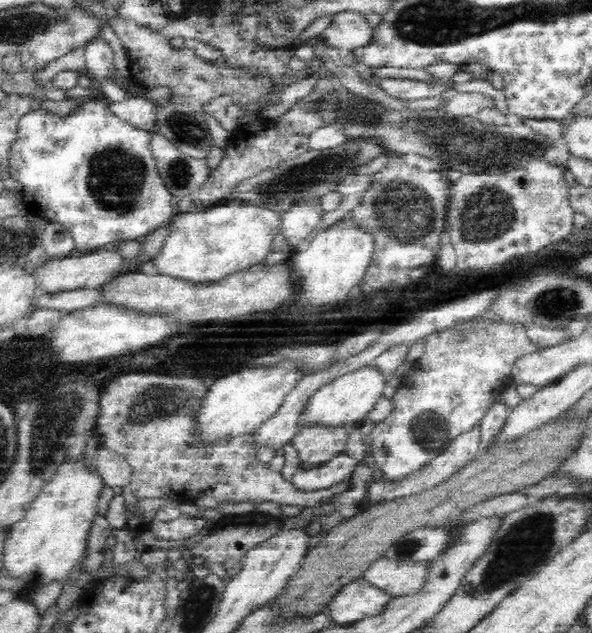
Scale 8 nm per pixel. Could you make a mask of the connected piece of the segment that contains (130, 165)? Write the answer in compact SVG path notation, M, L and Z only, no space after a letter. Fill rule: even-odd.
M104 98L96 100L87 100L80 104L78 108L70 114L60 116L54 110L45 108L36 108L34 111L28 111L17 122L17 132L14 140L10 142L6 152L6 168L14 180L23 184L23 201L26 215L34 219L57 220L72 231L77 250L102 249L117 245L126 240L139 240L153 232L156 228L162 227L171 222L175 213L175 205L171 202L173 194L166 186L164 179L155 166L155 158L150 148L150 133L147 130L134 126L130 121L124 120L120 115L114 114L110 110L108 101Z

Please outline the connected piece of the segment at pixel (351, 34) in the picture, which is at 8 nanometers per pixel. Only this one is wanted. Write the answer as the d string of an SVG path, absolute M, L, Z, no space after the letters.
M341 11L337 14L336 22L320 36L326 45L354 54L370 46L374 31L365 16L351 11Z

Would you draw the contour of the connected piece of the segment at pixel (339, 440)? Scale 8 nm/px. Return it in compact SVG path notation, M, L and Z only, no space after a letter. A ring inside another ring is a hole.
M306 428L290 441L298 459L298 469L314 472L325 462L345 452L348 434L342 428L321 430Z

